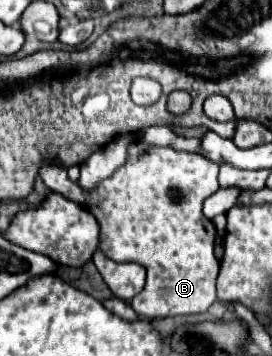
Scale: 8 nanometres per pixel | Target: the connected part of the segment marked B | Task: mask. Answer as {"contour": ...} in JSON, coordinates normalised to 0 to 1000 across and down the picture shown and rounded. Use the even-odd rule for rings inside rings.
{"contour":[[[507,393],[485,399],[471,416],[471,455],[331,545],[301,539],[287,517],[257,511],[243,478],[213,461],[162,461],[147,494],[191,539],[213,539],[250,562],[309,573],[353,607],[368,629],[368,702],[397,725],[426,736],[515,736],[537,753],[533,803],[478,846],[482,862],[507,885],[537,893],[607,893],[654,882],[735,882],[757,876],[757,865],[787,848],[794,775],[809,753],[809,736],[787,713],[798,652],[779,618],[757,612],[743,596],[750,562],[809,528],[801,466],[787,455],[765,455],[735,433],[647,427],[632,416],[551,410]],[[625,539],[647,539],[654,556],[632,556]]]}

